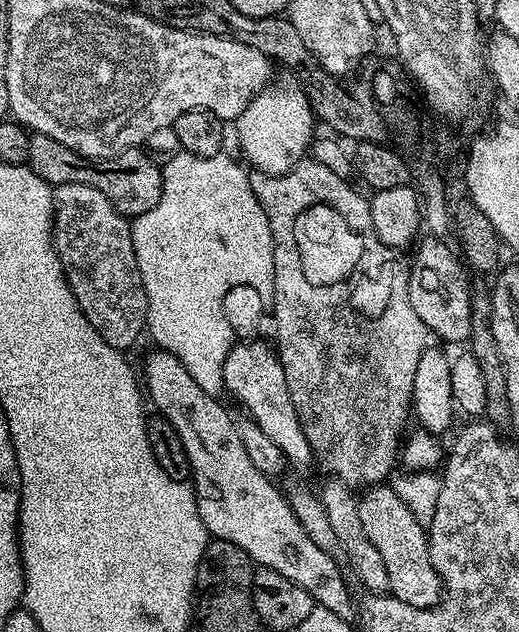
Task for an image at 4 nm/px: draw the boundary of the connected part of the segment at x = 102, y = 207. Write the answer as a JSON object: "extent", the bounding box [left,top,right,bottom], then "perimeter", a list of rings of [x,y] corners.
{"extent":[53,183,147,351],"perimeter":[[[63,183],[55,189],[53,246],[91,327],[111,347],[129,351],[147,329],[147,295],[135,263],[130,218],[117,210],[103,191],[83,183]]]}

